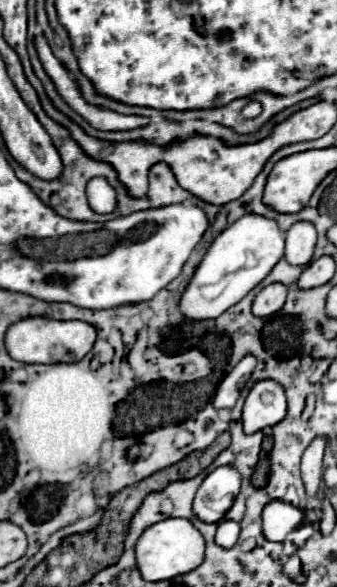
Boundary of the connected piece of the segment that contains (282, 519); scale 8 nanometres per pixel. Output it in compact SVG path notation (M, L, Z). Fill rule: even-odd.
M272 500L262 510L262 530L264 538L272 542L284 542L284 538L296 530L298 526L306 524L308 516L306 510L296 508L282 500Z

